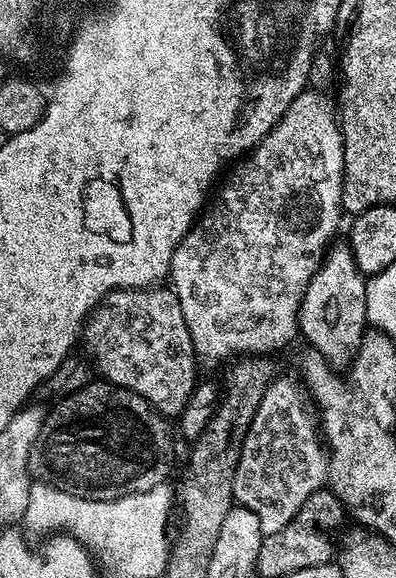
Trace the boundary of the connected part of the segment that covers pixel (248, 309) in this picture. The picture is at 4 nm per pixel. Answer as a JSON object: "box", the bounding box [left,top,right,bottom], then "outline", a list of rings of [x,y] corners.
{"box":[168,91,344,363],"outline":[[[307,91],[290,104],[288,111],[284,111],[284,115],[276,123],[274,130],[255,149],[251,149],[245,159],[239,160],[225,174],[224,180],[221,182],[221,185],[223,184],[222,190],[220,190],[220,185],[220,188],[209,198],[208,204],[195,220],[194,226],[184,235],[184,239],[178,244],[176,251],[172,251],[168,281],[173,288],[176,299],[180,299],[180,311],[184,311],[184,323],[188,323],[188,331],[192,335],[195,354],[203,362],[206,360],[226,363],[243,355],[274,355],[277,354],[277,349],[284,348],[299,332],[298,313],[301,311],[301,301],[304,299],[305,289],[315,271],[321,267],[323,254],[326,253],[331,242],[335,240],[333,238],[334,232],[337,231],[342,217],[344,218],[342,207],[342,176],[344,175],[342,127],[336,112],[335,102],[331,98],[329,101],[325,96],[327,94],[322,91]]]}

